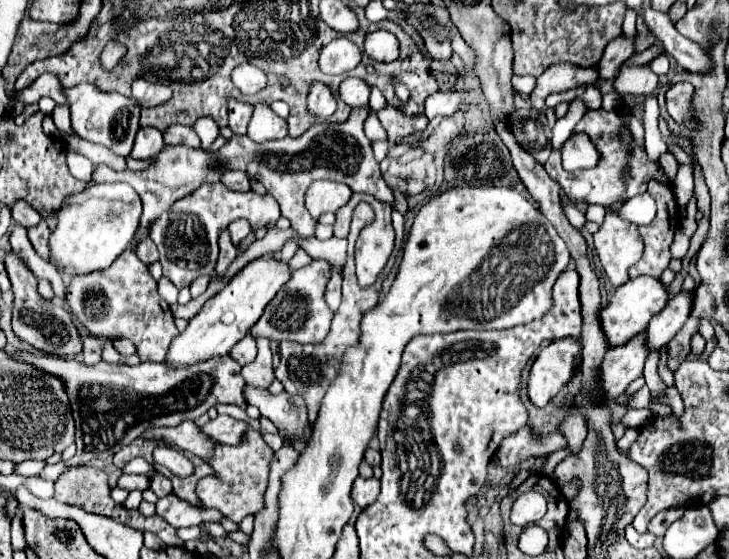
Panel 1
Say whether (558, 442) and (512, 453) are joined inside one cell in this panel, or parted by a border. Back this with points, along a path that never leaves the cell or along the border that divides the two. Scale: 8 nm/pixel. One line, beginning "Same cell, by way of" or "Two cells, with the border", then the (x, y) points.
Same cell, by way of (517, 446)

